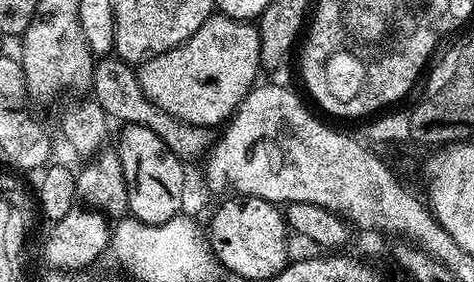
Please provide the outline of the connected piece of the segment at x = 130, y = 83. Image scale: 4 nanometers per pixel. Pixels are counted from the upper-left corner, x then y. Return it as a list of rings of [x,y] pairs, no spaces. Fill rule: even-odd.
[[[103,56],[95,63],[95,70],[91,74],[89,83],[90,93],[95,101],[101,104],[101,108],[107,114],[108,119],[119,121],[119,124],[129,126],[144,126],[149,132],[157,132],[161,140],[184,163],[191,164],[194,158],[202,159],[210,151],[216,137],[216,131],[210,126],[194,126],[153,104],[149,96],[145,96],[145,88],[141,88],[139,75],[132,63],[124,62],[118,56]]]

